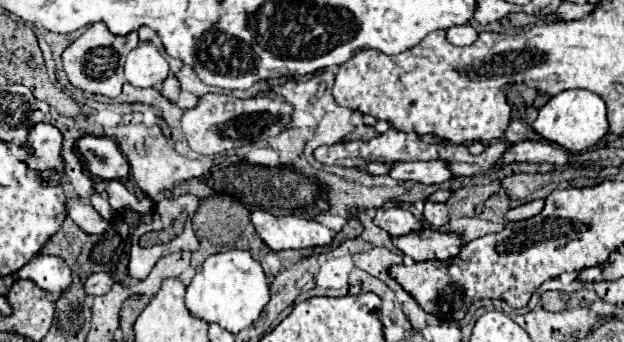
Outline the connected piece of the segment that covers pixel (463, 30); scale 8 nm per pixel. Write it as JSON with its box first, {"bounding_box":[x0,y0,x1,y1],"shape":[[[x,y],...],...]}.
{"bounding_box":[446,24,476,46],"shape":[[[470,24],[464,26],[452,26],[446,30],[446,38],[454,46],[470,46],[476,40],[476,30]]]}

